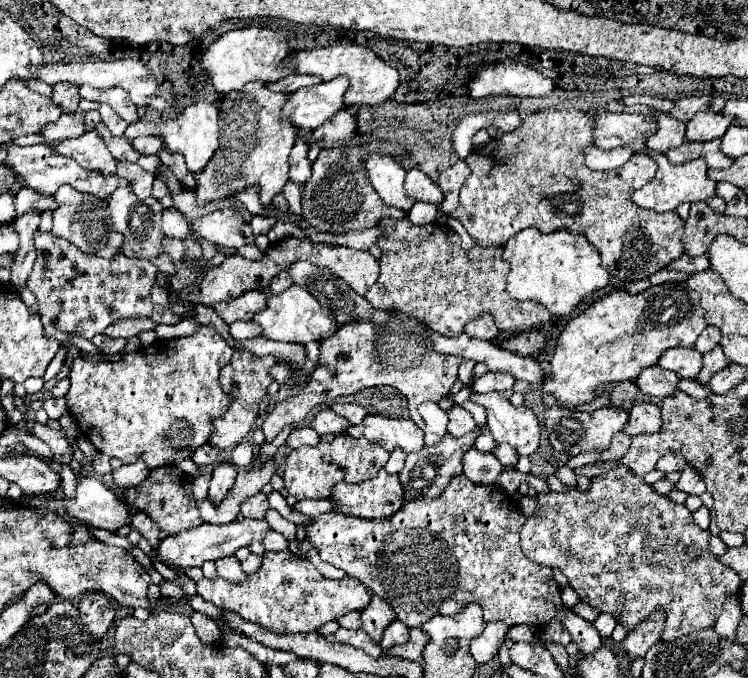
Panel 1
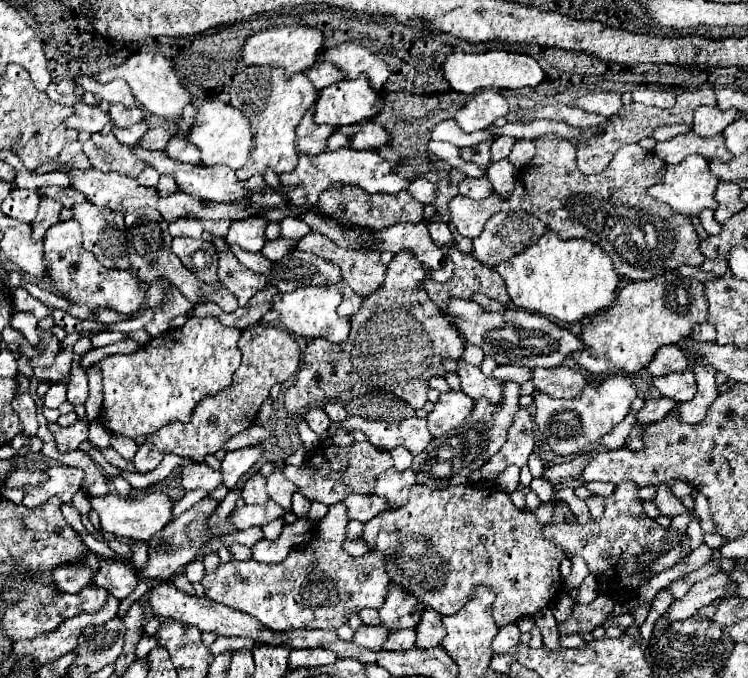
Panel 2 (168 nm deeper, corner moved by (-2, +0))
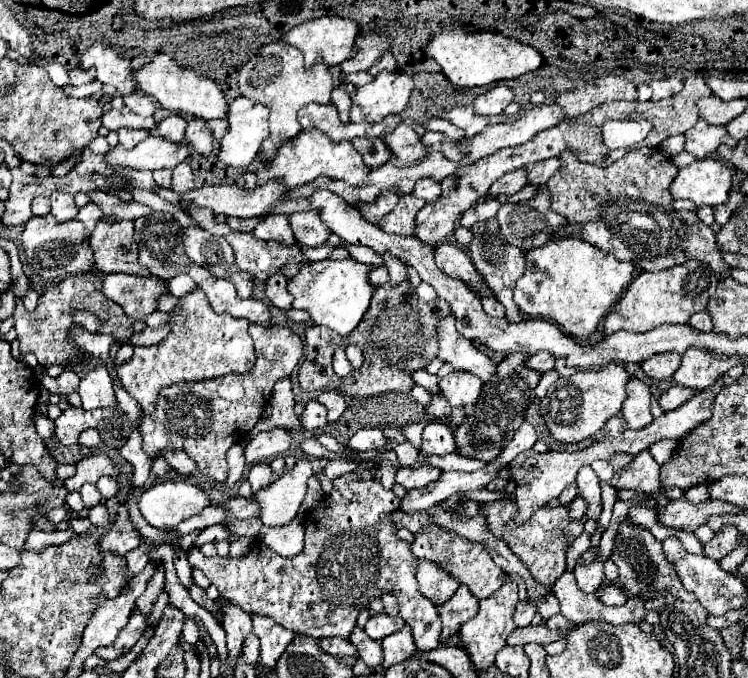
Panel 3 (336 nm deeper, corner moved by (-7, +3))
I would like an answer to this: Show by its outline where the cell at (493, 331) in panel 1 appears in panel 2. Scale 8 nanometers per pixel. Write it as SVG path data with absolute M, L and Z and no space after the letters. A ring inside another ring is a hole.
M480 293L474 294L471 299L478 303L483 310L487 310L487 312L501 312L505 310L502 304Z

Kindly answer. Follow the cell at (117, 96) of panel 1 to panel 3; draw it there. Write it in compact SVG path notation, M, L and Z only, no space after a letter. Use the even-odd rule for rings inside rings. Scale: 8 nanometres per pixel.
M94 43L86 49L80 61L82 69L94 67L96 79L104 85L112 85L120 95L130 95L136 87L130 63L106 43Z

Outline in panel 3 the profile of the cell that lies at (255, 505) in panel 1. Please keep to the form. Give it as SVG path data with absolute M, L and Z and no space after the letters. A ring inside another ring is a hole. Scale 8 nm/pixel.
M256 463L248 471L248 481L252 485L252 491L258 493L260 489L266 489L272 483L272 469L268 463Z

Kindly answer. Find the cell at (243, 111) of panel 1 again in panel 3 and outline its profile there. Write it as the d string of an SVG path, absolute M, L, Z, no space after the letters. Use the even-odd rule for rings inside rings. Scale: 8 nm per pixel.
M274 41L264 45L258 51L258 55L254 55L240 69L238 87L242 95L262 101L270 107L270 135L262 143L260 151L266 159L272 159L278 147L282 145L282 141L288 141L302 131L300 123L296 123L296 113L302 107L310 103L316 103L316 105L330 103L330 93L334 89L334 73L330 65L326 65L324 61L316 61L312 67L306 67L304 57L296 47L284 45L282 41Z

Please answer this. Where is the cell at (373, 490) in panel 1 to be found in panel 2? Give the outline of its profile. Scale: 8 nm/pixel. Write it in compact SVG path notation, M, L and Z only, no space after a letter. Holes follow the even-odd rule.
M389 468L375 480L375 488L371 488L371 496L383 496L391 508L399 508L407 504L409 488L415 484L415 472L403 470L397 472L395 468Z

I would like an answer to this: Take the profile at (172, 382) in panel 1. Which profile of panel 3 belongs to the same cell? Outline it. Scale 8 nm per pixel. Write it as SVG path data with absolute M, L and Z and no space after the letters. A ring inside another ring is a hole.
M194 287L188 295L178 299L178 305L172 313L168 313L168 325L170 333L166 339L162 339L158 345L152 347L134 347L134 355L130 357L128 363L118 367L118 377L126 391L140 403L142 413L152 413L158 393L166 385L174 385L180 381L202 381L202 379L212 379L220 377L226 373L246 373L254 365L254 341L248 333L248 319L236 319L232 315L216 315L214 309L210 307L208 297Z

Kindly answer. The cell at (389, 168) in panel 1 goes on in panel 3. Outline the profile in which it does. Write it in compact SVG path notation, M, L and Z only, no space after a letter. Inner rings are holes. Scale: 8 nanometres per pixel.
M310 129L310 131L300 131L292 141L286 141L274 159L266 163L266 159L258 153L258 157L252 161L252 169L248 169L258 177L258 185L266 185L272 179L280 179L280 185L286 189L294 189L298 185L306 185L314 181L320 175L328 175L332 179L340 179L348 185L362 185L370 173L370 167L362 161L362 155L354 149L350 141L342 143L332 143L322 131Z

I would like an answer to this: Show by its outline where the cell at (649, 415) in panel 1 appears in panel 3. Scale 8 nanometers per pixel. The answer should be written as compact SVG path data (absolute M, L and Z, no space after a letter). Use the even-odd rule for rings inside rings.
M676 385L676 387L670 387L666 393L660 395L658 403L664 411L672 411L676 407L680 407L682 403L686 403L690 397L694 397L696 391L694 389L684 389L682 385Z

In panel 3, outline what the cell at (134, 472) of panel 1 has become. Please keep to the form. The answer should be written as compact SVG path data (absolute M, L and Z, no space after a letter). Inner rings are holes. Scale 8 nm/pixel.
M252 323L250 335L256 343L256 365L248 373L240 373L240 375L228 373L228 375L222 375L222 377L216 377L210 381L182 381L182 383L170 385L168 389L160 389L160 401L156 403L154 415L140 413L138 429L142 433L144 451L150 457L156 457L156 453L162 449L180 449L188 457L192 457L192 461L196 461L198 469L206 477L210 477L212 481L226 481L226 477L228 477L226 451L234 443L242 441L250 433L250 429L260 421L260 417L264 413L264 405L272 397L274 383L282 377L290 377L294 367L300 363L302 353L304 353L302 339L286 327L260 327L260 325Z

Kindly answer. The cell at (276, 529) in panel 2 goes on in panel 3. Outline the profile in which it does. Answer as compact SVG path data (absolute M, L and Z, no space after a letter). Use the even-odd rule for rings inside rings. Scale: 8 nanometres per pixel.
M302 457L296 461L292 471L286 471L280 479L276 479L268 489L254 493L260 505L260 521L266 527L286 525L298 513L298 507L306 495L306 483L314 475L312 463Z

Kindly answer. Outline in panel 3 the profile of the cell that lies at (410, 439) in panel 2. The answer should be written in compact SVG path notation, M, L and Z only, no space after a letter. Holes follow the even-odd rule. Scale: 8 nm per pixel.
M432 421L422 431L422 453L426 455L446 455L456 451L456 439L448 425L440 421Z

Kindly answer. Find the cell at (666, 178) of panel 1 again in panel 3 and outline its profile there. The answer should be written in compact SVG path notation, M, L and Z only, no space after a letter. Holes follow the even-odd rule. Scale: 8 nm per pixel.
M696 159L678 171L670 193L674 199L690 199L700 205L720 205L728 201L732 189L732 171L718 159Z

